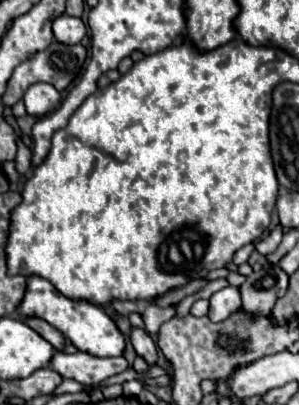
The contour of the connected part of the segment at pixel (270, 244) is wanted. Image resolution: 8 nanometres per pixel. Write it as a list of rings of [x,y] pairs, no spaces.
[[[279,224],[271,231],[271,233],[269,233],[266,238],[263,238],[263,240],[255,244],[255,249],[261,255],[265,256],[269,253],[274,252],[277,249],[282,238],[282,226]]]

